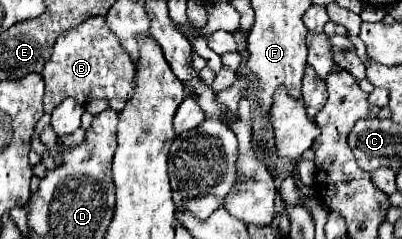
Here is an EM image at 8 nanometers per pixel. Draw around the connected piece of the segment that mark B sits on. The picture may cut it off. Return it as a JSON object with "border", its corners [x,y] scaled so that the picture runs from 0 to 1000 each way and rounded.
{"border":[[[221,71],[197,113],[157,138],[137,172],[132,230],[102,314],[112,339],[112,473],[127,473],[162,406],[187,406],[201,439],[216,439],[231,414],[296,406],[316,423],[336,389],[336,272],[301,205],[276,121],[266,121],[261,71]]]}

